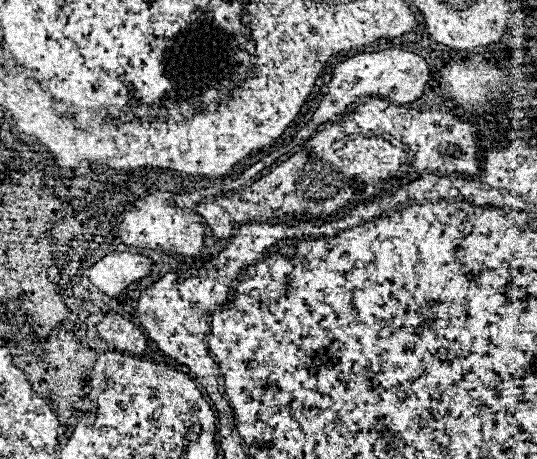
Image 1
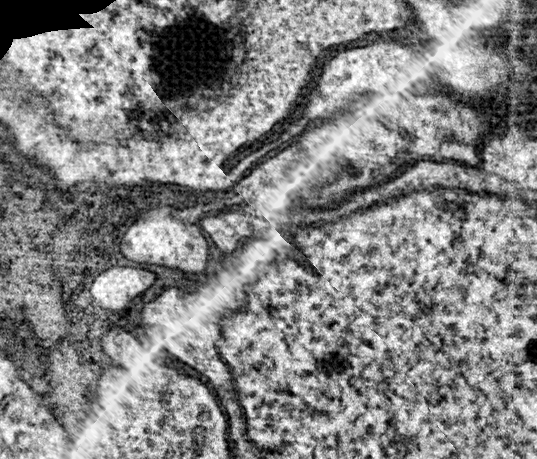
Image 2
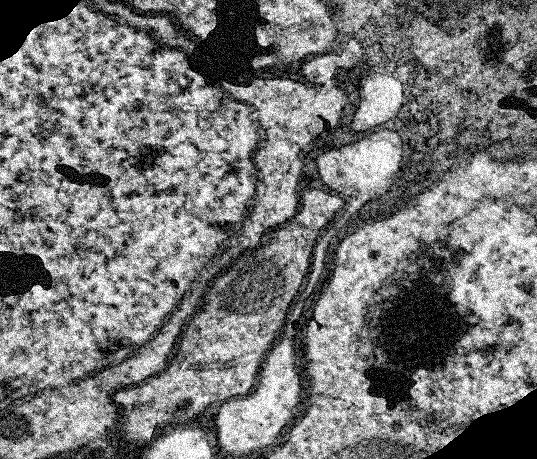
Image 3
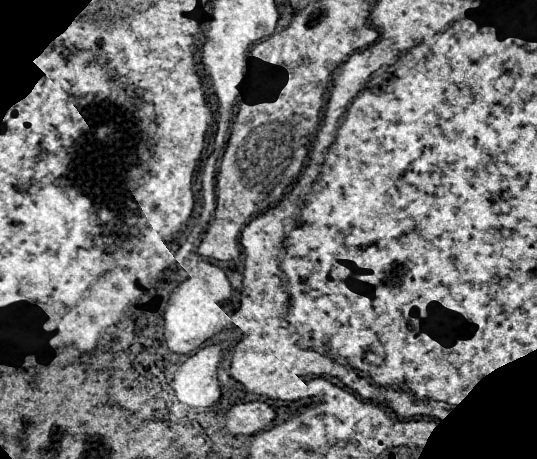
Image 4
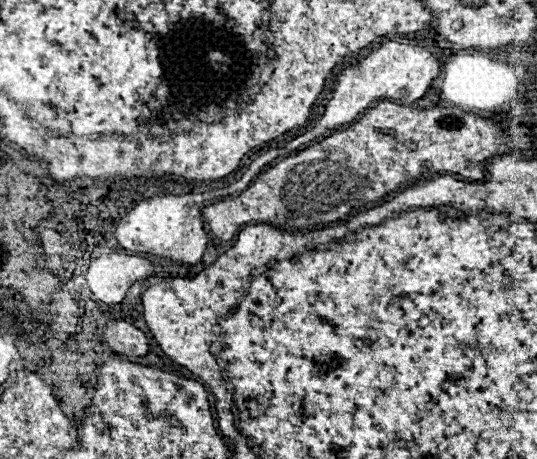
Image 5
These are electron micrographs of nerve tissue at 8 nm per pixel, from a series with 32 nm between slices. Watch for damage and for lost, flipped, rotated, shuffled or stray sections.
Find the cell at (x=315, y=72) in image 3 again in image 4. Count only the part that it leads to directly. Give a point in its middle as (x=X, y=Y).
(x=248, y=418)

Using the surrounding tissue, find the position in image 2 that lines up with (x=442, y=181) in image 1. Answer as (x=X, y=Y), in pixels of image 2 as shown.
(x=439, y=167)

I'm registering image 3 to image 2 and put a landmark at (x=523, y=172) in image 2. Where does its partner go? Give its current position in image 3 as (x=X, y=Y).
(x=70, y=414)

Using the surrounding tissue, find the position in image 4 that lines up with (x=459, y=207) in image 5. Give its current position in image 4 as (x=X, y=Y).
(x=382, y=71)

